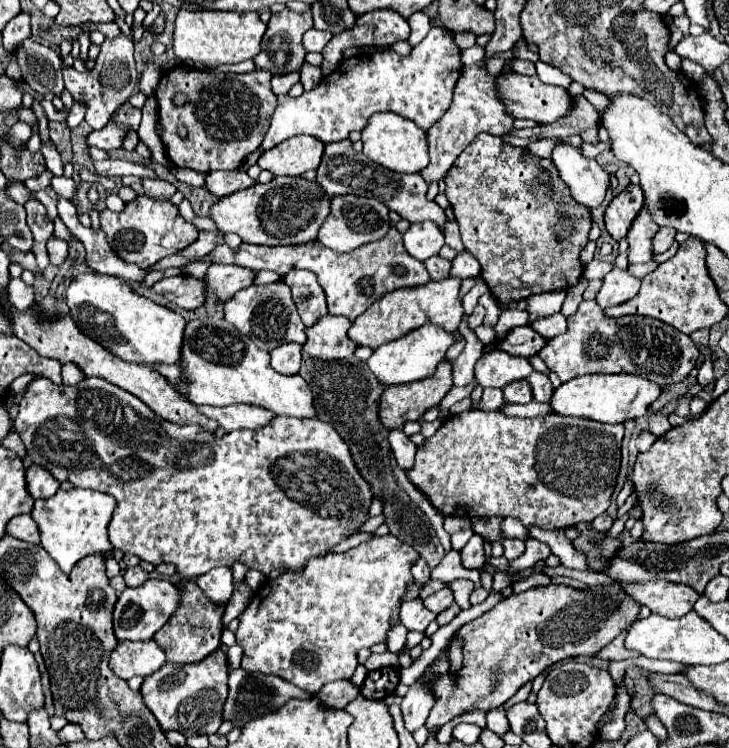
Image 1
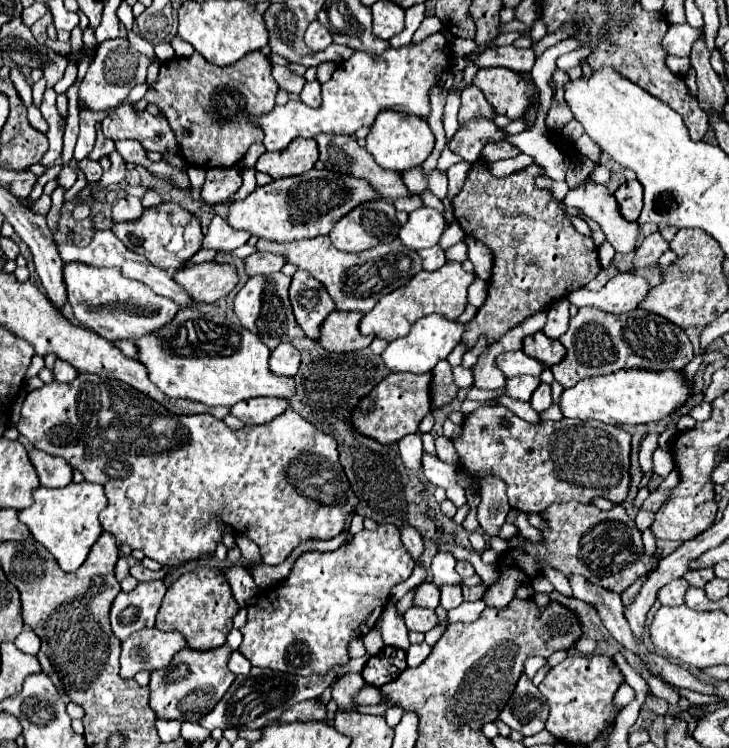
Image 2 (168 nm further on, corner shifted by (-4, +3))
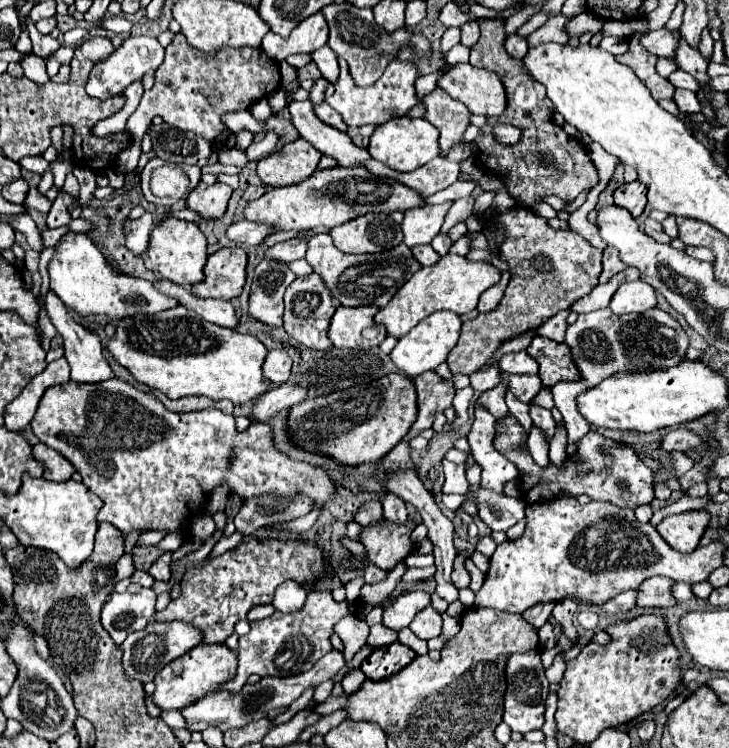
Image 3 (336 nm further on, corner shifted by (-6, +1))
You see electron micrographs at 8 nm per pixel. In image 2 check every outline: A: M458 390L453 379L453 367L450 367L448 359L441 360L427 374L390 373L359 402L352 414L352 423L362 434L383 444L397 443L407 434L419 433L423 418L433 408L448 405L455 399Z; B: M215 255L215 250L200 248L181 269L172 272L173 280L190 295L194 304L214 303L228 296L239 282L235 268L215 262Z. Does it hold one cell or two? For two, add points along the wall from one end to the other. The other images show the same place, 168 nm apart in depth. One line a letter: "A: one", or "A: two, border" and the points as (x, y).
A: two, border (431, 372), (430, 395), (433, 407)
B: two, border (213, 261), (209, 260), (181, 267)

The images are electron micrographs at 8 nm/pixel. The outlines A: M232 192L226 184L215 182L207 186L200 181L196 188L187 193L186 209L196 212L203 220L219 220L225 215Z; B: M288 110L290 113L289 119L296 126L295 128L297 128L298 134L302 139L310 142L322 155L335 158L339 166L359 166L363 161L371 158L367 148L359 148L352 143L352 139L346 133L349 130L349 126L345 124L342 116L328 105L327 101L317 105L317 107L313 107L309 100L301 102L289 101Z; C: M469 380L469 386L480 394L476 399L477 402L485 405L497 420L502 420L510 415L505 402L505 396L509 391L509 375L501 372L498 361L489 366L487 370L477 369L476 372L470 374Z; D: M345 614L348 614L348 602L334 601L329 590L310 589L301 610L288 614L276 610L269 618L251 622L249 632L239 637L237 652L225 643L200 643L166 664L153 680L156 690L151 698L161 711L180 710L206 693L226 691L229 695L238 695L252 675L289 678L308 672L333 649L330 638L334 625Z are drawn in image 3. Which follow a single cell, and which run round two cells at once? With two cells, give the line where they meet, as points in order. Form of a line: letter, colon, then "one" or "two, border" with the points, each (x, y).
A: one
B: two, border (314, 107), (313, 112), (324, 123), (345, 133)
C: two, border (500, 371), (498, 383), (480, 394)
D: two, border (237, 652), (236, 673), (223, 683), (218, 688), (219, 690)

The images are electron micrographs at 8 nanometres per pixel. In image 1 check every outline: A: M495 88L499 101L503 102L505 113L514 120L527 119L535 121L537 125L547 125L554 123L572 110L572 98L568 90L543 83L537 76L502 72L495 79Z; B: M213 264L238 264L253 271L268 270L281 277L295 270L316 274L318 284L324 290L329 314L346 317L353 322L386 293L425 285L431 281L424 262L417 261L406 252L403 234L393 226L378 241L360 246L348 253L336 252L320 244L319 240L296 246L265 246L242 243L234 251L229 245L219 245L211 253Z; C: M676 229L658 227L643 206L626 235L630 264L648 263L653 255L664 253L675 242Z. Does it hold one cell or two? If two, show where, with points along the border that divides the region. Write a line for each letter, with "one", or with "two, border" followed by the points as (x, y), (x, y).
A: one
B: one
C: two, border (661, 228), (651, 239), (652, 255)

